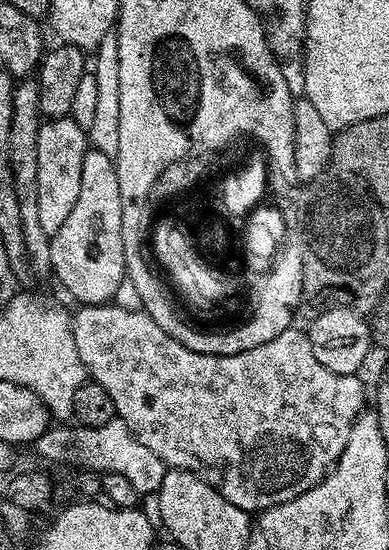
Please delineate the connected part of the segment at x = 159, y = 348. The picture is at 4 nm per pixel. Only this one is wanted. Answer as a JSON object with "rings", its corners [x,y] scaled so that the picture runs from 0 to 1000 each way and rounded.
{"rings":[[[296,549],[229,553],[198,562],[185,575],[185,605],[190,629],[201,629],[201,651],[211,651],[219,678],[283,716],[298,740],[298,756],[324,767],[324,775],[355,796],[355,804],[365,804],[365,811],[396,818],[396,825],[406,825],[406,833],[416,833],[416,840],[434,851],[465,851],[509,862],[509,869],[550,884],[550,891],[560,891],[560,898],[571,898],[581,913],[602,913],[602,920],[612,920],[625,931],[666,935],[725,913],[746,913],[746,905],[766,905],[766,898],[787,898],[787,891],[807,885],[861,847],[879,818],[889,818],[889,804],[900,796],[910,767],[938,747],[936,698],[925,693],[928,685],[882,684],[838,673],[838,665],[828,665],[817,651],[807,651],[789,602],[771,598],[769,604],[769,595],[725,600],[715,615],[694,615],[694,622],[674,622],[674,629],[653,629],[653,636],[622,636],[589,647],[542,647],[509,644],[468,629],[468,622],[437,615],[437,607],[427,607],[427,600],[416,600],[416,593],[406,593],[406,585],[396,585],[396,578],[386,578],[368,564],[314,564]]]}

